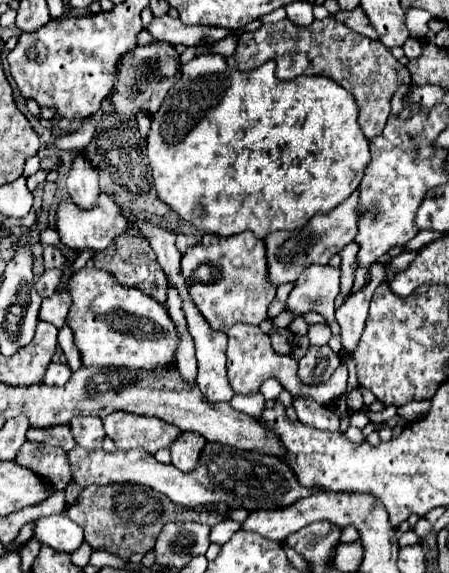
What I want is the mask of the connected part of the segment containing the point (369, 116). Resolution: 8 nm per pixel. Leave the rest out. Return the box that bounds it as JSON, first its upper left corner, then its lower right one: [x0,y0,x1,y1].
[227,16,411,140]

